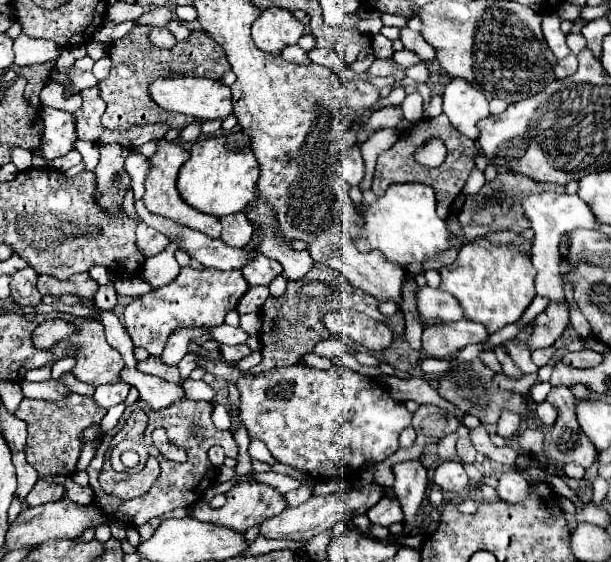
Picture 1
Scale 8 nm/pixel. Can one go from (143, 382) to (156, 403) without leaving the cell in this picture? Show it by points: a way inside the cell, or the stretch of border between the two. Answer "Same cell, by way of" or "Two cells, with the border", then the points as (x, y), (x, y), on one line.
Same cell, by way of (149, 394)

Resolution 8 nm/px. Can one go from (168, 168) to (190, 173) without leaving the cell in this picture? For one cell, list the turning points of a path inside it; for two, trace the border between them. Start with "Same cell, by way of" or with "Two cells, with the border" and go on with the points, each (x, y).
Two cells, with the border (189, 152), (190, 158), (183, 164), (179, 172), (177, 188), (189, 206), (220, 219)

